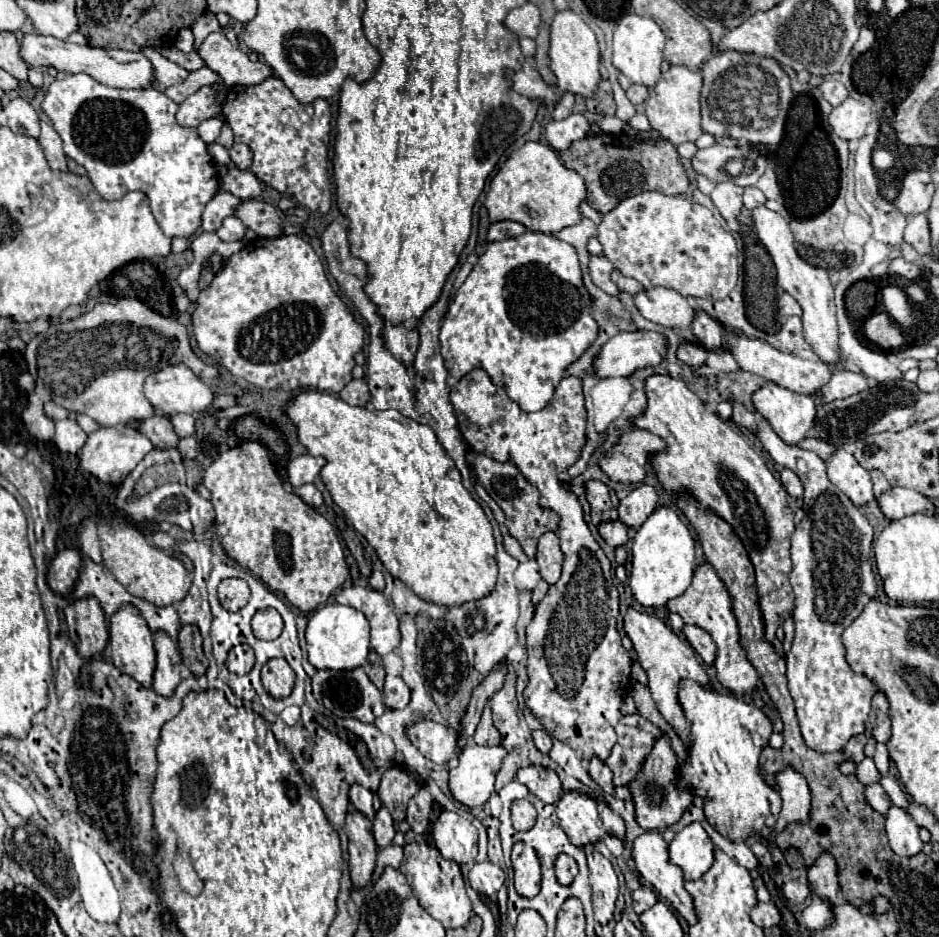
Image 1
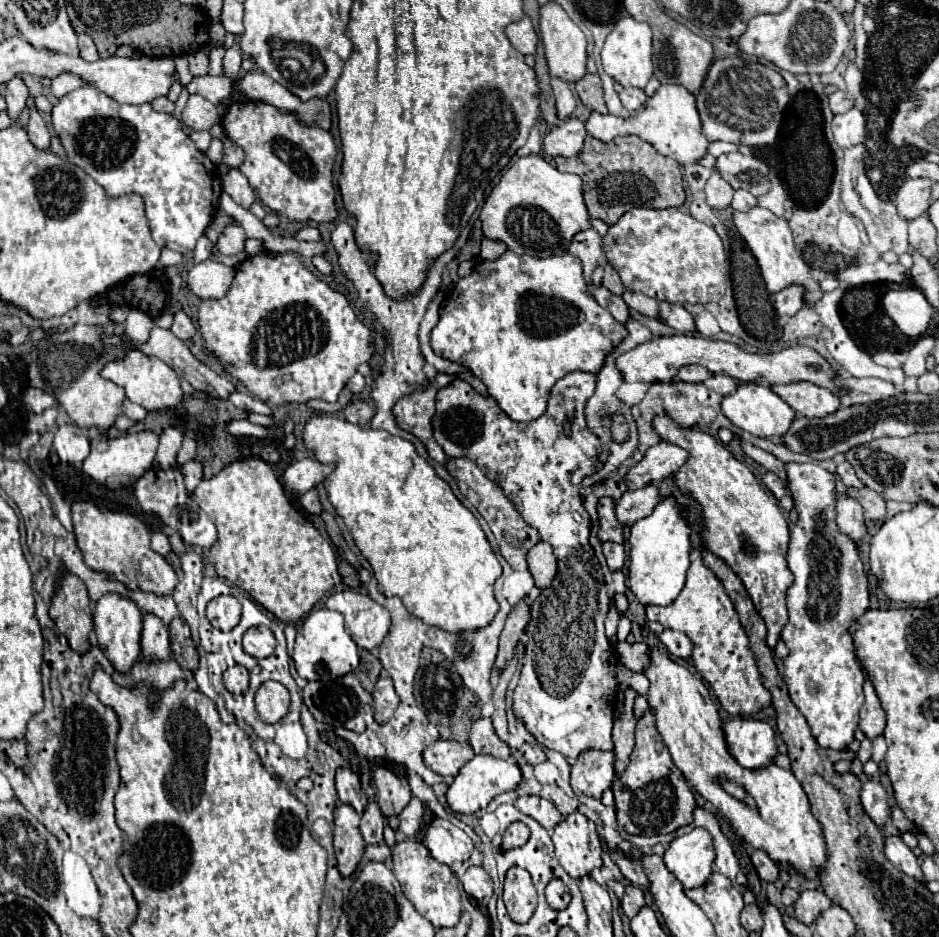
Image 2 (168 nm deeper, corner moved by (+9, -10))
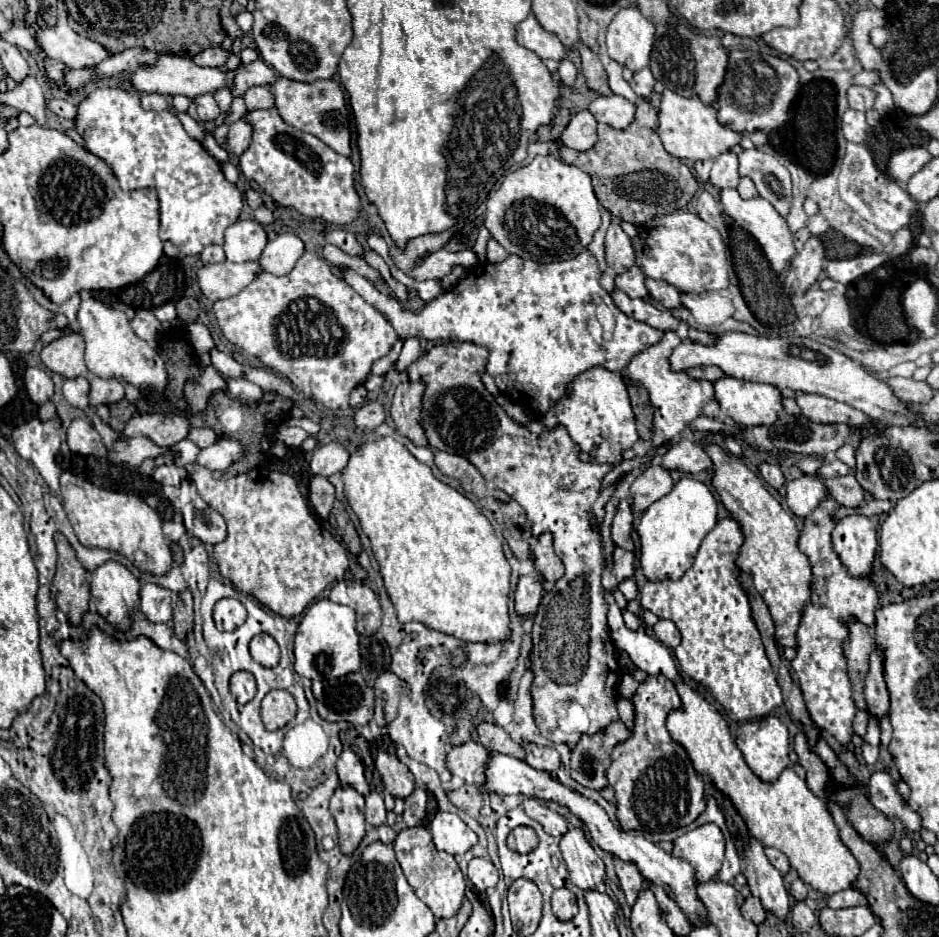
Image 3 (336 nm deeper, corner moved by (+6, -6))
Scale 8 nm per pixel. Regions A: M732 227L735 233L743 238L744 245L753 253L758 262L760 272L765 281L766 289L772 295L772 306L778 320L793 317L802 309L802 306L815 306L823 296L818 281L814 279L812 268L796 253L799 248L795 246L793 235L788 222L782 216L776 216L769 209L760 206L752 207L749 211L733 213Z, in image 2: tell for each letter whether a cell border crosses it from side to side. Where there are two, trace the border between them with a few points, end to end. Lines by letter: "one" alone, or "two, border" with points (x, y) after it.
A: two, border (772, 295), (782, 288), (796, 284), (802, 289), (802, 299), (805, 303)

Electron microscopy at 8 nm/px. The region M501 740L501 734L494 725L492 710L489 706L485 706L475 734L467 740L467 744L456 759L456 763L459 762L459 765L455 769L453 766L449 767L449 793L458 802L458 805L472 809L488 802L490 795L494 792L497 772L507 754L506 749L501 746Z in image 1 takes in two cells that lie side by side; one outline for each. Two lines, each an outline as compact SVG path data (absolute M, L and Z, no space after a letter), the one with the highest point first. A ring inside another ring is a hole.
M489 706L484 707L475 734L472 735L474 743L482 746L498 746L501 744L501 734L495 728L492 718L492 710Z
M472 738L467 740L467 744L460 751L456 759L459 765L449 767L449 793L454 797L458 805L463 805L469 809L483 806L488 802L490 795L494 792L497 772L505 759L507 752L501 744L498 746L482 746L474 743Z

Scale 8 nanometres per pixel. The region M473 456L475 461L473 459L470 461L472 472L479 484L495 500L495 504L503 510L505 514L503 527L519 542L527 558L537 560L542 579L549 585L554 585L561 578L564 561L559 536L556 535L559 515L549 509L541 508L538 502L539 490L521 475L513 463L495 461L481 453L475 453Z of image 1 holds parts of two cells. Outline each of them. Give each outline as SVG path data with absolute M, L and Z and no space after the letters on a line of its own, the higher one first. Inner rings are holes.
M475 453L473 456L475 461L473 459L470 461L472 472L479 484L495 500L495 504L503 510L505 514L503 527L519 542L527 558L533 559L536 557L539 537L549 531L557 532L559 515L549 509L541 508L538 502L539 490L521 475L513 463L495 461L481 453Z
M549 531L539 537L534 558L537 560L542 579L549 585L557 583L562 574L564 554L556 532Z

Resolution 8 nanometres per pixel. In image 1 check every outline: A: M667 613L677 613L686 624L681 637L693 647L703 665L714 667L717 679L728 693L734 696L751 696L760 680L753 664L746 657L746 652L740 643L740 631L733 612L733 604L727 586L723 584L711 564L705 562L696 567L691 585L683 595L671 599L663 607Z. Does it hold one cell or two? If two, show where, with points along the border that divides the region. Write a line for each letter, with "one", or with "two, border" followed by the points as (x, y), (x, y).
A: two, border (686, 624), (700, 626), (712, 639), (716, 647), (712, 666)

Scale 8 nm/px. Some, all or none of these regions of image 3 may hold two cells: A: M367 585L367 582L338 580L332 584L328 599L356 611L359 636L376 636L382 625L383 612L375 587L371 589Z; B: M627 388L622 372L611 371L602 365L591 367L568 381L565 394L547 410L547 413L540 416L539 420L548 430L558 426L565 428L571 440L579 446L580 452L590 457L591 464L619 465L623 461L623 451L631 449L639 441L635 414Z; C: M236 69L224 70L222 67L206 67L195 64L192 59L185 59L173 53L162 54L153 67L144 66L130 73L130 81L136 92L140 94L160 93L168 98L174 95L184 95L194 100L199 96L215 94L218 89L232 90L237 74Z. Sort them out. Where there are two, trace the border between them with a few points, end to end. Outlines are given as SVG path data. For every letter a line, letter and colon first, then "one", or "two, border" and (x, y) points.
A: one
B: one
C: one

